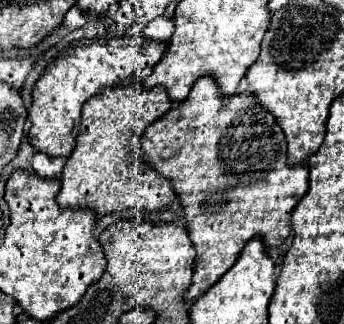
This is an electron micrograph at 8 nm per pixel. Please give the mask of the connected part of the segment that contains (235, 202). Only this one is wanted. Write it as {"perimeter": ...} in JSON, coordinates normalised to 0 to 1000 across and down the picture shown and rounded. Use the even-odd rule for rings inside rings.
{"perimeter":[[[587,238],[564,256],[552,293],[541,312],[506,324],[477,361],[465,361],[459,373],[448,373],[442,386],[430,386],[430,398],[413,410],[395,460],[390,460],[424,509],[436,509],[459,540],[471,540],[477,552],[488,552],[500,565],[500,583],[512,590],[512,614],[523,620],[523,639],[529,639],[529,657],[535,657],[535,682],[541,682],[541,713],[547,713],[547,731],[570,769],[570,799],[564,799],[564,849],[558,849],[558,880],[547,886],[535,923],[541,929],[564,929],[576,923],[587,904],[599,904],[692,799],[703,762],[715,756],[721,738],[733,731],[756,731],[767,762],[791,769],[791,762],[820,762],[831,750],[831,738],[843,731],[849,719],[849,701],[843,701],[843,651],[855,645],[860,620],[878,614],[878,602],[890,596],[895,583],[895,515],[890,503],[872,503],[872,509],[837,509],[831,503],[831,429],[826,429],[826,410],[814,398],[814,386],[797,373],[797,355],[773,349],[750,312],[738,312],[738,299],[727,287],[698,287],[698,293],[674,293],[674,299],[645,299],[634,287],[634,269],[622,262],[622,250],[610,250],[610,238]]]}

